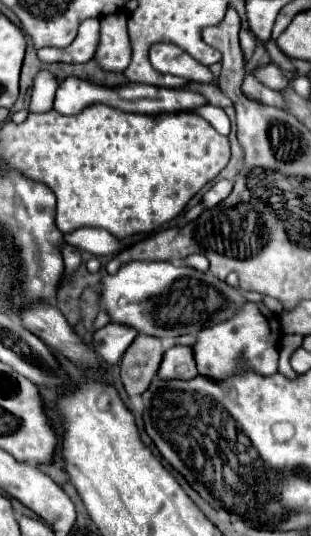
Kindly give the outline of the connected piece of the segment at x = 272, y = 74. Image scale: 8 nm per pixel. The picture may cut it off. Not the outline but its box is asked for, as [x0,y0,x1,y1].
[256,63,288,91]

